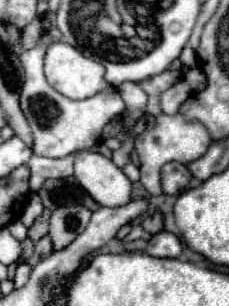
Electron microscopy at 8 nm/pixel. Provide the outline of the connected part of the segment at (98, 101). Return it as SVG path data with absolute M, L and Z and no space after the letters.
M39 16L37 20L33 20L33 24L27 24L25 28L21 28L23 54L19 58L25 68L25 84L21 88L21 110L33 130L33 138L35 138L33 152L37 156L47 156L47 158L65 158L79 150L89 150L97 146L101 142L103 126L115 114L123 114L125 102L115 88L103 90L81 102L71 100L59 94L55 88L51 88L51 84L43 76L43 56L47 48L45 40L49 40L49 36L43 30L43 22Z

